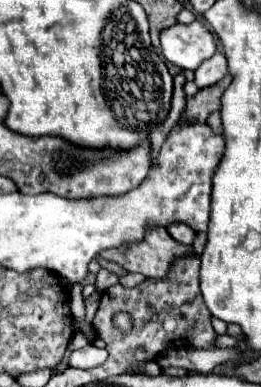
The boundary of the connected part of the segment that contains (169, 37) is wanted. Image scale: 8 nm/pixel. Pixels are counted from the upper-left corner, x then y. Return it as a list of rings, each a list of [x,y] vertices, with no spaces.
[[[192,21],[188,25],[176,23],[160,31],[160,47],[162,55],[182,67],[182,69],[196,69],[204,59],[212,57],[216,51],[214,37],[208,27],[200,21]]]

